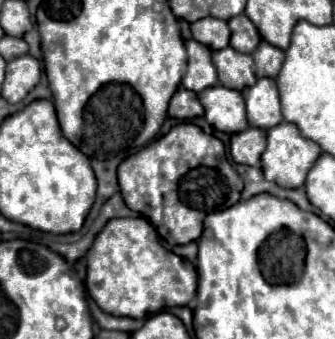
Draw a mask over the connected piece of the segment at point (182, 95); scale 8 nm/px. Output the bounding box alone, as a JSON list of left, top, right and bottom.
[169,88,203,120]

